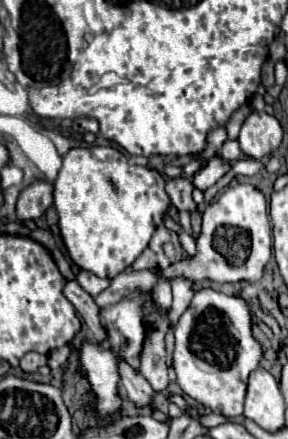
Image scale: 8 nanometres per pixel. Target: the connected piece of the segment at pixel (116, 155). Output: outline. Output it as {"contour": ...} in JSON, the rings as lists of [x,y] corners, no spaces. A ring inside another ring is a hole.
{"contour":[[[110,146],[72,148],[64,156],[64,164],[54,182],[54,208],[58,212],[58,226],[70,260],[98,278],[112,280],[116,274],[134,264],[150,242],[154,228],[162,222],[162,214],[168,210],[170,198],[164,192],[164,178],[160,172],[146,166],[130,164],[128,158]]]}

